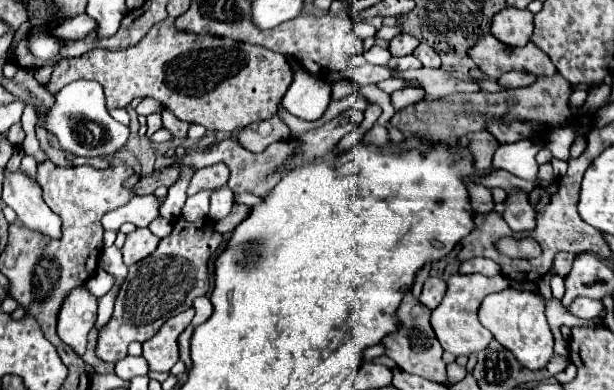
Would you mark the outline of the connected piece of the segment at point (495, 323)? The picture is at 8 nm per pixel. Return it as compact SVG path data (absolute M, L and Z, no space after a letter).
M513 287L491 293L485 297L479 309L479 319L481 325L487 327L505 349L515 353L523 367L541 369L553 357L553 333L545 317L545 303L539 295L531 291L519 291Z

